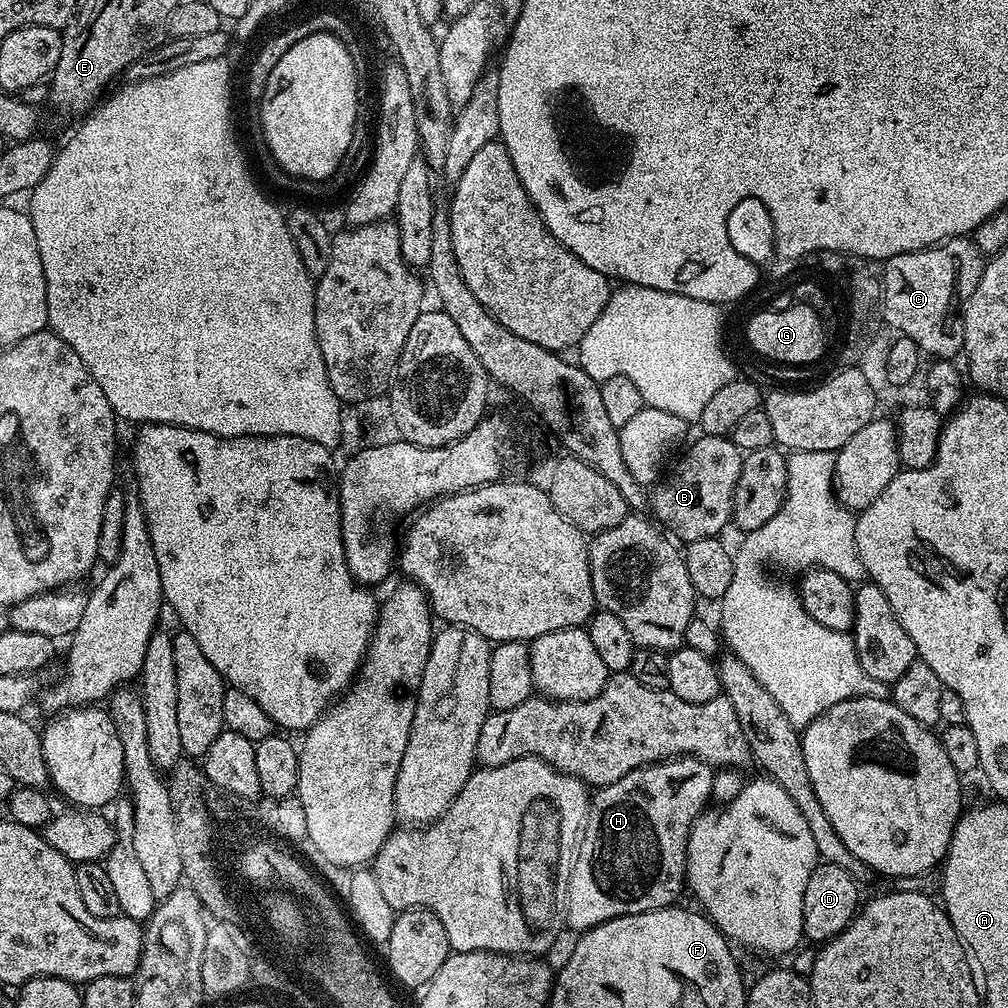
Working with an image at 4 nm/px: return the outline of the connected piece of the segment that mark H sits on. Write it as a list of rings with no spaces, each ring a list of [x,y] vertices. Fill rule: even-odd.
[[[678,756],[635,768],[605,788],[595,789],[588,809],[586,831],[576,849],[568,887],[567,927],[587,930],[626,914],[642,914],[677,903],[676,895],[686,888],[688,835],[696,817],[712,800],[712,765],[697,756]]]

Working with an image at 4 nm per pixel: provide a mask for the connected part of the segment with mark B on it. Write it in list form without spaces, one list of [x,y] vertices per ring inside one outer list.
[[[700,434],[697,437],[692,445],[689,443],[683,449],[684,457],[676,465],[671,465],[672,473],[670,468],[650,492],[651,515],[680,542],[719,537],[720,531],[729,527],[734,490],[738,486],[738,474],[744,461],[740,448],[734,446],[728,436]]]

